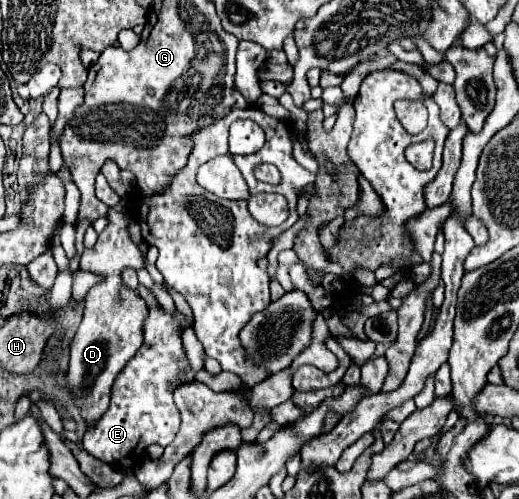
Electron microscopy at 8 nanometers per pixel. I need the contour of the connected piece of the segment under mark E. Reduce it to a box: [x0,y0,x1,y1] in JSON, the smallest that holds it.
[83,309,193,465]

